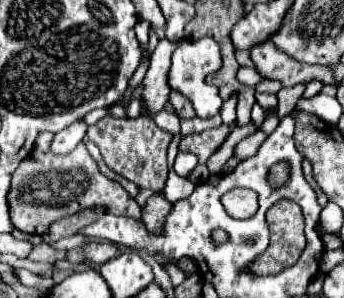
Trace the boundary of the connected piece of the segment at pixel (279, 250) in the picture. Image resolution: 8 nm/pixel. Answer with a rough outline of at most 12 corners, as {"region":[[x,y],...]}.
{"region":[[297,203],[267,211],[269,247],[249,265],[253,275],[277,275],[305,249]]}

